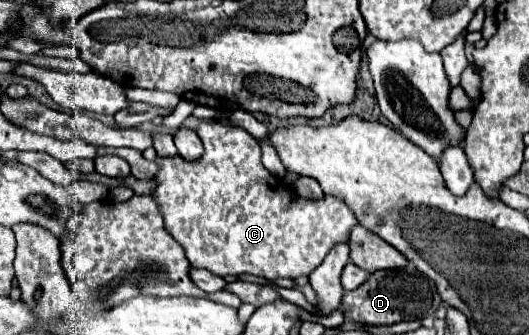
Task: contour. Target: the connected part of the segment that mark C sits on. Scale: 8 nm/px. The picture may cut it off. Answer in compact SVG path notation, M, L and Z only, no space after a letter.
M201 121L197 127L199 137L203 137L205 153L199 161L183 161L177 157L157 157L157 189L155 199L159 201L161 213L165 217L165 227L185 249L185 255L195 269L207 269L215 275L243 275L251 273L265 279L311 275L311 271L323 261L331 251L331 245L343 241L347 243L351 227L357 225L355 215L347 211L347 205L337 197L325 195L319 201L303 199L291 193L289 187L281 185L281 179L273 177L261 163L259 143L241 127L227 127L217 121Z

